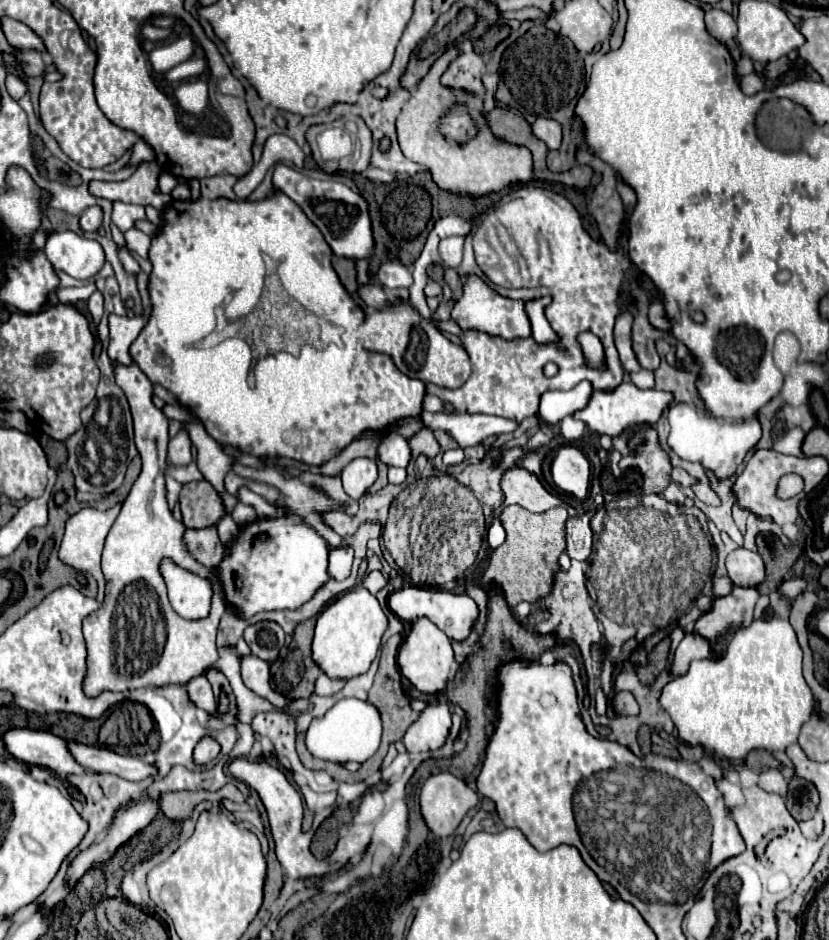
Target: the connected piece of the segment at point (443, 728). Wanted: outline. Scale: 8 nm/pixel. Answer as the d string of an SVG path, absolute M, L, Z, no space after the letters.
M446 703L428 705L422 717L414 721L404 735L404 745L408 751L436 751L440 749L452 727L452 715Z

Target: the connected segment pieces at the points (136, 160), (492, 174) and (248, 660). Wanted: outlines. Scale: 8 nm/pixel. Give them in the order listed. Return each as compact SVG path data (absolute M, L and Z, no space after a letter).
M141 138L135 143L132 148L132 156L128 165L136 167L143 161L155 160L153 149Z
M448 49L428 71L428 75L420 81L418 89L412 93L410 101L404 105L398 121L396 121L396 131L398 131L398 143L402 153L428 167L434 181L438 183L440 189L446 189L450 193L468 193L472 197L486 195L492 191L500 191L506 185L512 183L528 183L532 179L532 153L524 145L512 145L502 139L496 139L494 133L482 125L478 131L478 137L470 141L464 147L454 145L452 141L444 139L436 125L440 121L440 115L448 111L448 107L456 101L464 101L466 93L448 89L440 83L440 75L448 69L450 61L460 55L460 49Z
M250 655L250 657L244 657L240 661L242 665L242 679L244 679L244 685L248 689L252 689L254 693L258 693L260 697L268 699L270 703L274 703L276 707L282 707L282 697L280 693L276 693L270 685L268 685L268 663Z

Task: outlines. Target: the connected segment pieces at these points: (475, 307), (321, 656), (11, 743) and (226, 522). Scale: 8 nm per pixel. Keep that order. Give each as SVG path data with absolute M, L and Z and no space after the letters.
M466 277L464 281L464 295L458 299L458 303L452 309L452 319L466 331L466 329L478 329L490 335L500 335L504 339L516 339L516 337L528 337L530 321L524 309L522 301L514 301L508 297L500 297L496 291L492 291L480 277Z
M362 585L342 593L318 617L314 643L312 643L312 659L318 667L332 679L352 679L366 673L378 655L382 635L388 627L388 617L382 611L378 599Z
M16 727L16 729L8 729L2 739L6 751L14 759L24 761L28 765L46 767L60 775L84 771L66 749L66 743L48 731L32 731L32 729Z
M225 516L217 526L218 535L224 545L228 545L234 535L238 533L238 526L235 524L231 516Z

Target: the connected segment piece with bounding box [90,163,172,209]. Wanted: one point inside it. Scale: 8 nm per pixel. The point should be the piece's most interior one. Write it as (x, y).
(142, 188)

